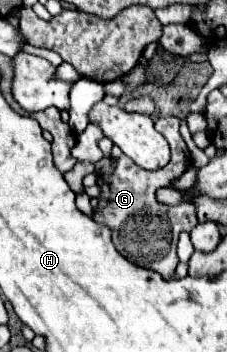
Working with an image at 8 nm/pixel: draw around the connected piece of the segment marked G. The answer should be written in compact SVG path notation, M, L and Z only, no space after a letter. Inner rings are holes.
M165 117L155 121L155 129L159 129L159 133L169 141L171 147L171 161L159 171L145 171L137 167L131 159L123 159L123 155L115 159L115 171L111 175L99 177L101 197L93 215L97 223L107 225L111 229L115 249L125 259L129 259L139 267L147 267L159 273L165 281L175 279L175 267L179 263L177 259L179 233L191 231L199 223L193 205L183 203L179 207L167 207L159 205L155 199L155 191L163 185L169 185L175 177L179 177L189 163L189 149L179 133L179 125L181 119L177 117Z

